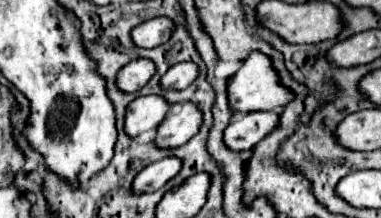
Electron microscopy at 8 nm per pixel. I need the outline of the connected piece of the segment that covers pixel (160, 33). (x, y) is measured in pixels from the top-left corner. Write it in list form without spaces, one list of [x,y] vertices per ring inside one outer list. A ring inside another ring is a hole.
[[[154,18],[154,20],[142,22],[140,26],[136,26],[130,32],[130,38],[132,38],[134,46],[138,46],[138,48],[154,48],[154,46],[160,46],[160,44],[168,42],[172,30],[174,30],[172,20]]]

